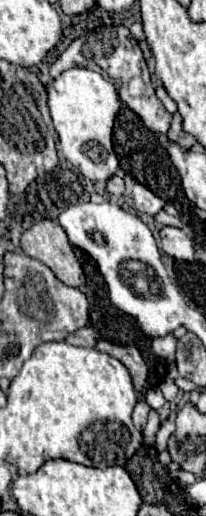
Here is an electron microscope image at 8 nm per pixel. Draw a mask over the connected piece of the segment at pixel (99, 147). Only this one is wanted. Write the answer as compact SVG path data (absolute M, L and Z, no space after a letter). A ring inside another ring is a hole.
M70 68L48 86L48 108L54 130L60 136L64 158L94 182L112 178L118 170L118 160L112 148L112 126L120 108L114 86L94 70Z

